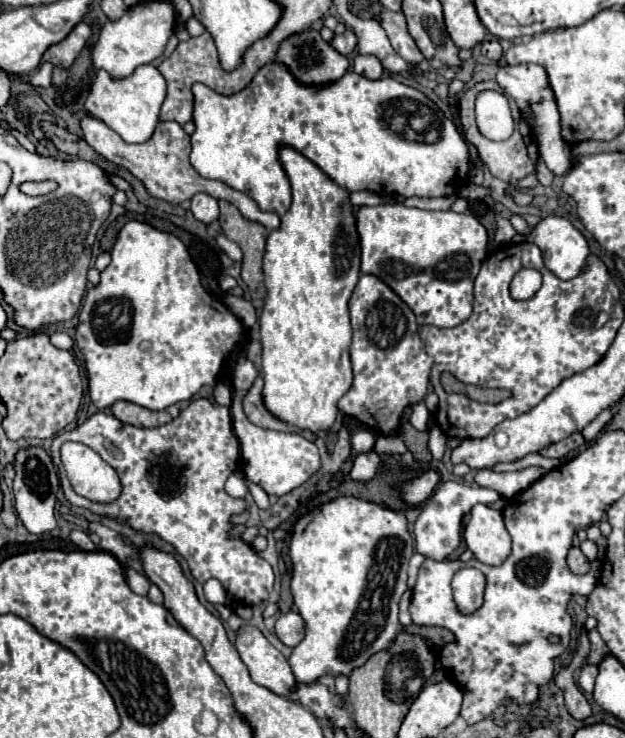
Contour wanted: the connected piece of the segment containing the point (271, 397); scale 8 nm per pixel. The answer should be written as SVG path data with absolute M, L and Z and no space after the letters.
M291 147L279 151L283 169L291 181L293 203L281 217L279 231L267 237L267 251L263 259L267 297L259 317L261 333L261 371L263 371L263 405L277 419L299 429L329 431L337 417L337 401L349 391L353 383L349 345L351 323L347 301L359 281L359 241L355 231L355 213L349 203L349 191L335 185L315 163Z

